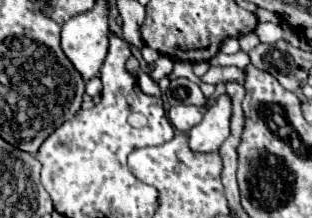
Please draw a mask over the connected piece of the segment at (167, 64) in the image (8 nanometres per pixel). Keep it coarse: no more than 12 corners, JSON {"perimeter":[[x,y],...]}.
{"perimeter":[[159,56],[149,72],[153,80],[161,80],[173,70],[173,60]]}

